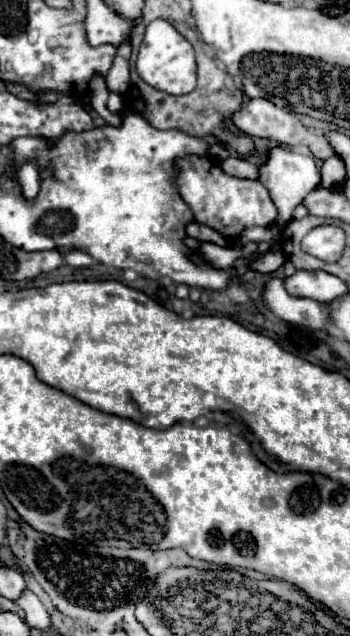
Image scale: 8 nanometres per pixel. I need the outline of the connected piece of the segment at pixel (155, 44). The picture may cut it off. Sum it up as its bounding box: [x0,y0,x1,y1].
[136,18,196,94]

